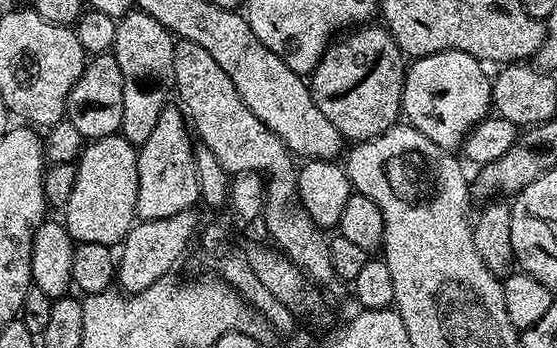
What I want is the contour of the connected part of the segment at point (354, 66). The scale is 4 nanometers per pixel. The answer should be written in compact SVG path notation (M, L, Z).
M367 23L340 36L338 40L327 46L323 58L309 75L309 84L321 115L325 115L325 119L329 119L329 123L333 123L333 127L337 127L337 131L342 137L348 142L354 143L373 139L386 129L393 128L400 120L403 108L404 72L405 54L399 50L399 45L393 39L391 32L382 24Z

